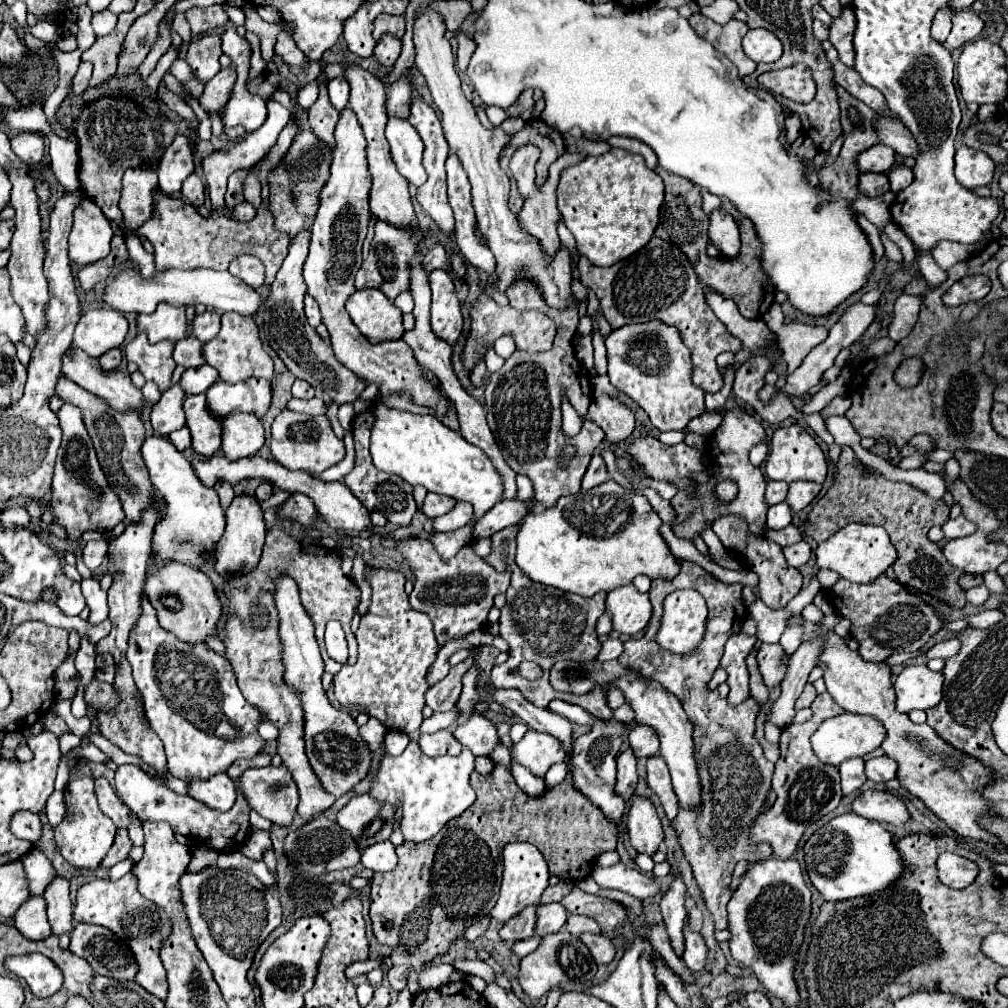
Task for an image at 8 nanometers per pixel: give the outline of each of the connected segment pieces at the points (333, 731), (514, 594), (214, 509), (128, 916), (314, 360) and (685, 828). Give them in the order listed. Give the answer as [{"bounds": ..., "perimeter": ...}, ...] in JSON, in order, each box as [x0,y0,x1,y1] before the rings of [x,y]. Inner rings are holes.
[{"bounds":[275,576,371,798],"perimeter":[[[291,576],[275,578],[275,608],[279,612],[279,638],[281,638],[281,660],[285,666],[283,680],[289,688],[293,688],[303,706],[305,716],[305,752],[313,772],[317,774],[325,792],[333,794],[335,798],[345,796],[357,782],[367,776],[367,768],[371,764],[371,754],[359,736],[359,728],[349,712],[343,708],[333,708],[325,696],[321,686],[323,676],[323,662],[319,654],[319,646],[313,634],[313,620],[301,604],[297,582]]]},{"bounds":[485,524,613,718],"perimeter":[[[519,524],[507,526],[491,536],[491,554],[485,558],[487,564],[493,568],[505,570],[507,562],[501,560],[499,544],[503,538],[509,540],[509,568],[511,568],[511,586],[507,590],[507,602],[501,608],[499,618],[499,638],[503,638],[509,644],[509,658],[507,662],[495,666],[491,670],[491,684],[495,688],[519,688],[527,700],[531,700],[537,706],[547,706],[551,700],[561,698],[565,702],[577,704],[591,712],[597,718],[613,718],[613,710],[607,706],[607,696],[601,686],[593,688],[587,694],[569,694],[569,692],[555,692],[549,682],[549,666],[559,660],[575,660],[575,662],[591,662],[599,654],[599,640],[595,634],[595,622],[603,614],[603,600],[607,592],[597,592],[593,598],[583,598],[579,594],[563,592],[557,588],[547,588],[545,584],[527,580],[527,576],[521,572],[521,568],[515,564],[515,536],[519,532]],[[521,660],[537,662],[543,668],[541,680],[525,680],[511,676],[511,668],[515,668]]]},{"bounds":[141,436,225,568],"perimeter":[[[149,436],[141,446],[143,460],[149,470],[153,486],[167,496],[167,508],[163,518],[155,524],[153,532],[153,564],[161,566],[163,562],[189,564],[191,568],[203,568],[205,564],[215,562],[217,544],[225,532],[225,510],[219,504],[219,496],[213,488],[203,488],[191,472],[189,460],[173,448],[165,436]]]},{"bounds":[73,872,169,1000],"perimeter":[[[131,872],[115,882],[97,878],[85,886],[81,886],[77,890],[73,920],[107,926],[119,938],[127,940],[127,944],[135,952],[135,960],[139,964],[135,982],[141,984],[147,992],[155,994],[157,998],[161,998],[161,1000],[167,998],[169,984],[167,984],[165,968],[159,960],[159,948],[161,948],[163,936],[167,936],[167,916],[163,916],[163,912],[159,912],[159,908],[155,904],[151,904],[149,900],[143,900],[143,896],[137,892],[135,876],[131,876]]]},{"bounds":[263,230,367,404],"perimeter":[[[301,230],[289,246],[289,254],[283,260],[281,270],[275,276],[275,282],[271,284],[271,292],[263,310],[265,318],[265,338],[269,340],[271,348],[279,354],[283,364],[293,372],[293,376],[309,382],[315,390],[327,392],[331,400],[337,404],[353,402],[359,398],[359,392],[367,386],[359,376],[355,376],[351,370],[347,370],[333,354],[331,346],[323,342],[323,338],[307,324],[305,312],[303,312],[303,298],[307,294],[307,286],[303,280],[303,264],[307,258],[307,248],[309,248],[309,230]]]},{"bounds":[619,560,773,928],"perimeter":[[[683,560],[681,572],[671,584],[665,580],[653,580],[649,590],[649,600],[653,604],[653,616],[643,630],[643,636],[637,640],[623,642],[623,654],[619,662],[631,672],[639,672],[645,678],[657,680],[663,688],[679,696],[683,710],[693,722],[693,740],[699,756],[699,774],[703,776],[703,812],[695,816],[695,812],[679,812],[671,822],[679,834],[679,844],[685,850],[687,860],[693,866],[695,880],[705,898],[705,906],[713,914],[715,928],[727,928],[727,900],[731,898],[731,872],[739,860],[755,858],[753,854],[763,854],[763,850],[771,850],[769,844],[749,844],[747,840],[747,824],[759,814],[759,808],[765,800],[767,790],[771,788],[773,764],[763,756],[759,742],[753,738],[755,734],[755,716],[759,712],[757,702],[745,700],[739,708],[731,708],[719,692],[707,690],[707,682],[717,670],[719,658],[723,654],[723,646],[727,638],[741,630],[747,608],[741,602],[741,584],[723,584],[707,574],[693,562]],[[677,588],[693,588],[697,590],[709,606],[707,618],[707,636],[703,644],[687,654],[687,656],[671,656],[663,652],[655,644],[655,628],[659,628],[659,616],[663,614],[663,600]]]}]

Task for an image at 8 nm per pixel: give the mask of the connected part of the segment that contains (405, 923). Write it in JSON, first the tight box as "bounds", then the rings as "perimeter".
{"bounds":[371,764,617,990],"perimeter":[[[497,764],[495,770],[487,776],[475,772],[475,776],[471,776],[471,786],[477,792],[477,800],[471,808],[467,808],[467,812],[463,812],[455,820],[449,820],[431,840],[419,844],[405,842],[397,846],[397,868],[377,874],[371,880],[373,934],[379,944],[391,946],[393,950],[389,954],[393,962],[393,968],[389,970],[389,984],[395,990],[405,988],[409,972],[423,970],[433,958],[445,954],[455,944],[455,940],[463,938],[467,926],[475,924],[479,918],[491,912],[499,896],[501,872],[481,872],[481,862],[483,866],[495,870],[497,862],[503,862],[501,854],[509,842],[531,842],[533,846],[537,846],[539,852],[547,858],[549,872],[557,874],[563,880],[585,878],[593,868],[593,858],[601,852],[615,850],[617,846],[617,824],[613,824],[597,806],[593,806],[587,796],[575,792],[575,788],[567,784],[567,780],[547,790],[541,798],[531,798],[519,790],[511,772],[505,766]]]}

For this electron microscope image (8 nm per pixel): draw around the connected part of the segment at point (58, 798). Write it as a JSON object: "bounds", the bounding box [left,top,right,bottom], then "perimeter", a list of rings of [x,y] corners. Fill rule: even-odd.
{"bounds":[43,790,65,826],"perimeter":[[[55,790],[49,800],[47,800],[47,806],[43,810],[51,822],[51,826],[59,824],[63,818],[65,818],[65,798],[63,798],[63,792]]]}

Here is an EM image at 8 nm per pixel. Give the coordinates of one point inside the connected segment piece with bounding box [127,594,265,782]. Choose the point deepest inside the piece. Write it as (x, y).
(186, 715)

